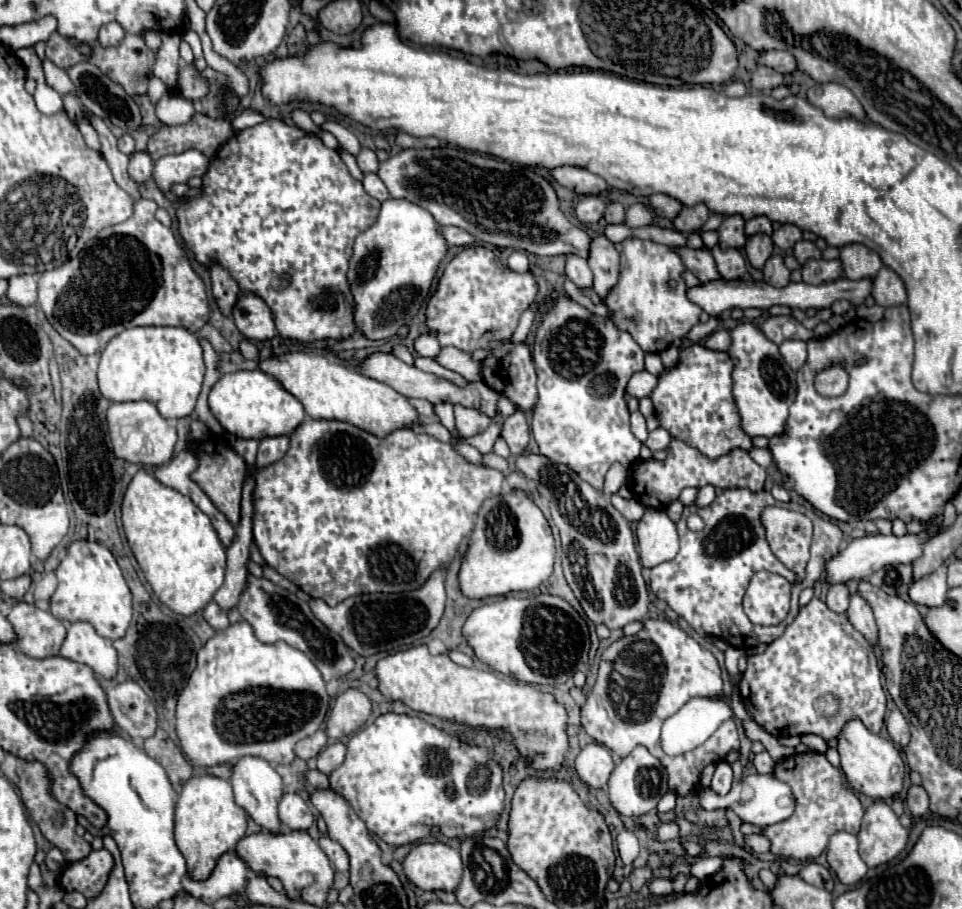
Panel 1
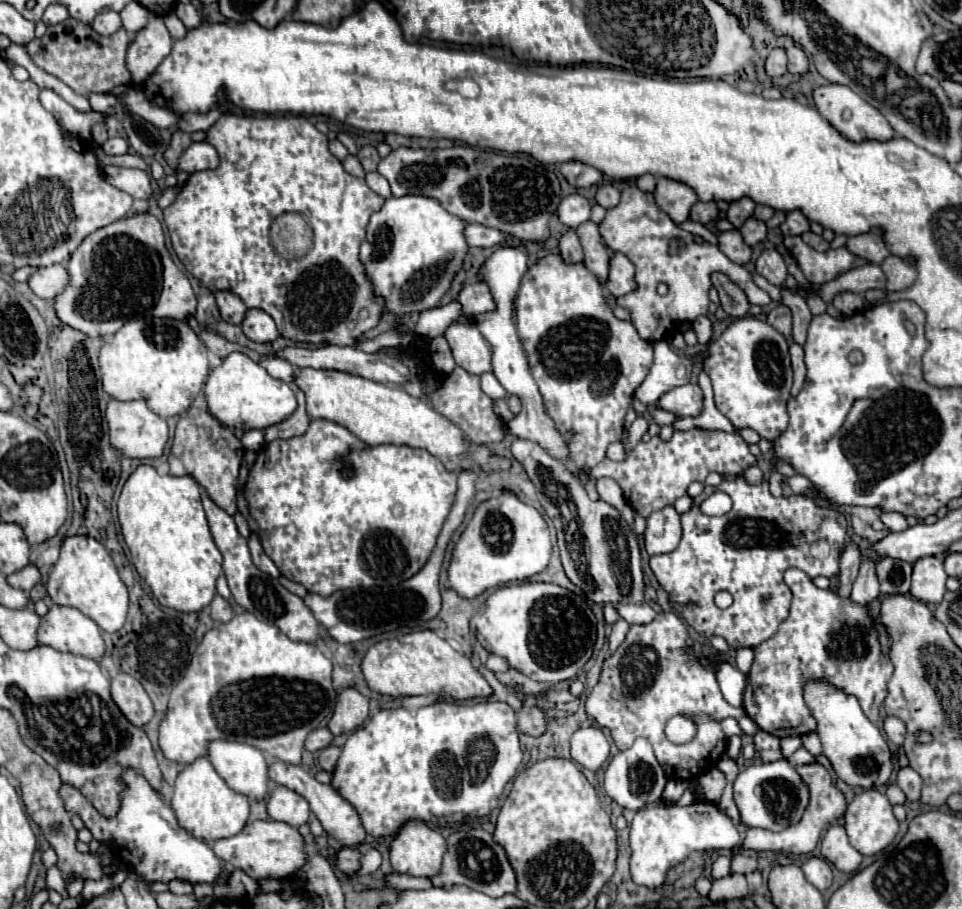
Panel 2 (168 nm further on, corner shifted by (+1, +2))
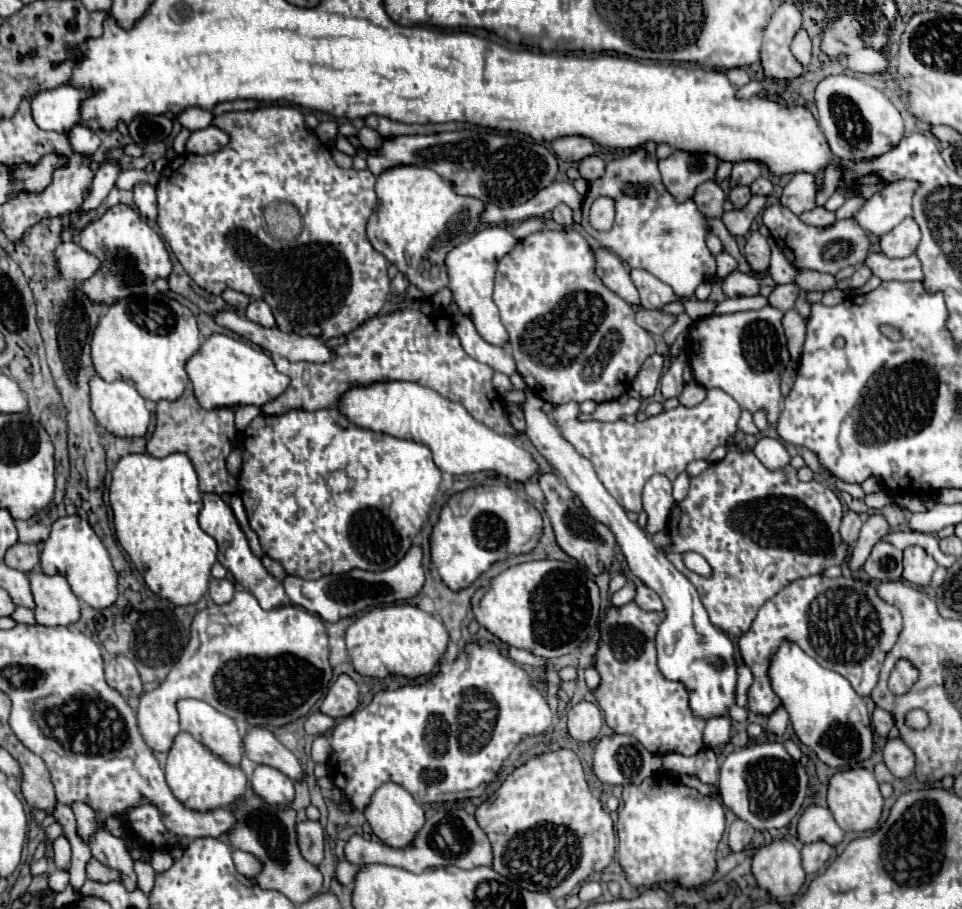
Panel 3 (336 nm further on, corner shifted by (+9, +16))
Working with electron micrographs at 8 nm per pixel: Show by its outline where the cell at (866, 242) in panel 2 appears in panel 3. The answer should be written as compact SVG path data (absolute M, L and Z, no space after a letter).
M899 180L893 184L885 184L879 192L875 192L865 206L853 216L867 232L883 236L891 232L905 216L913 214L911 200L919 182L915 180Z

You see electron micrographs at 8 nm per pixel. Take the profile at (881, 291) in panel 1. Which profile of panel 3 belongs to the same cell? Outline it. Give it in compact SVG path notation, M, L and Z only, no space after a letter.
M907 216L891 232L881 236L881 248L883 248L885 256L901 258L901 256L913 254L917 250L919 240L921 240L921 230L919 230L917 222L911 216Z

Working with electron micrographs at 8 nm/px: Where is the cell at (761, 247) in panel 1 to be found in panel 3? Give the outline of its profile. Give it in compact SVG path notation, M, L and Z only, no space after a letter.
M733 186L733 188L729 190L729 200L733 202L733 206L735 206L735 208L745 206L745 204L749 202L749 198L751 198L749 186Z

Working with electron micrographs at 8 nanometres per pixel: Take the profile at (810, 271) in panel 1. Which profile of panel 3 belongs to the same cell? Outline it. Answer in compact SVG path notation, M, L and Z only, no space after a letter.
M781 202L767 206L763 212L763 224L769 228L771 236L775 238L777 246L785 254L785 258L797 268L797 270L817 270L817 272L827 272L827 274L837 274L845 266L859 266L865 262L869 254L869 234L857 224L855 218L845 218L837 220L831 226L817 228L809 226L799 220L787 206Z

